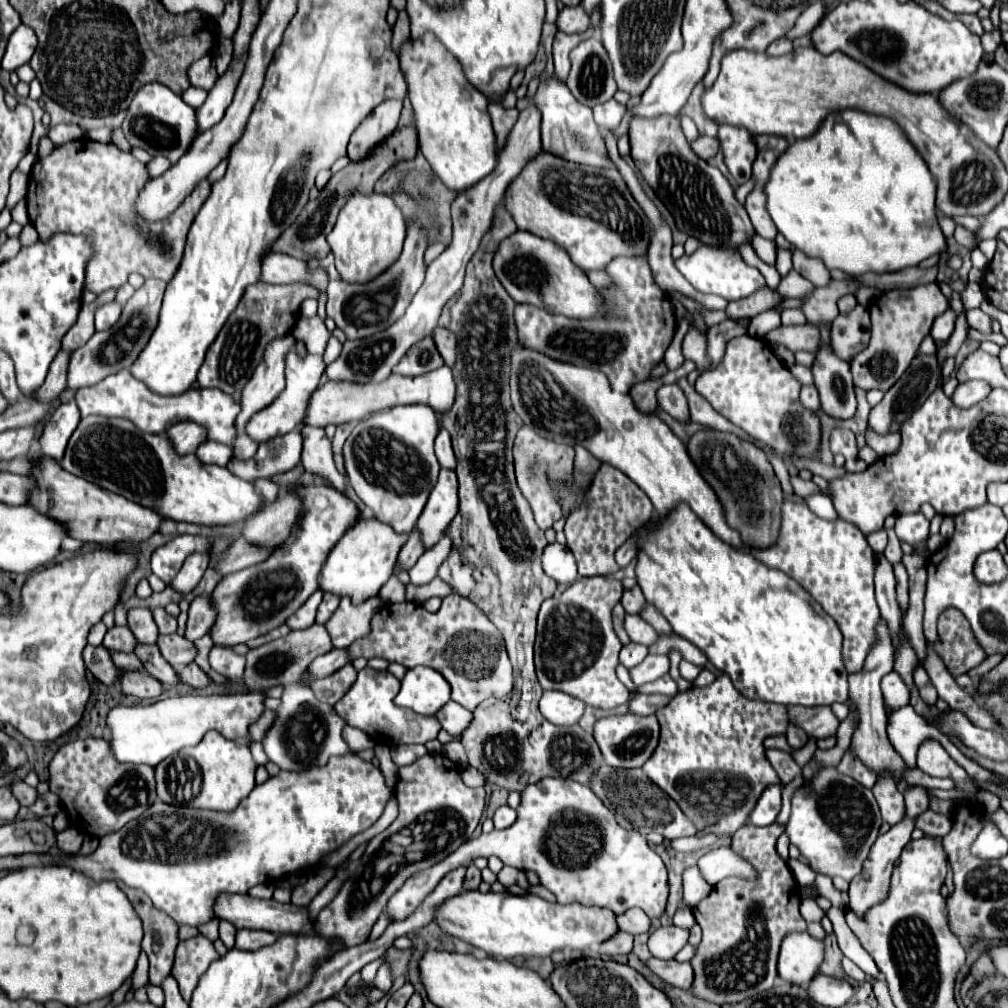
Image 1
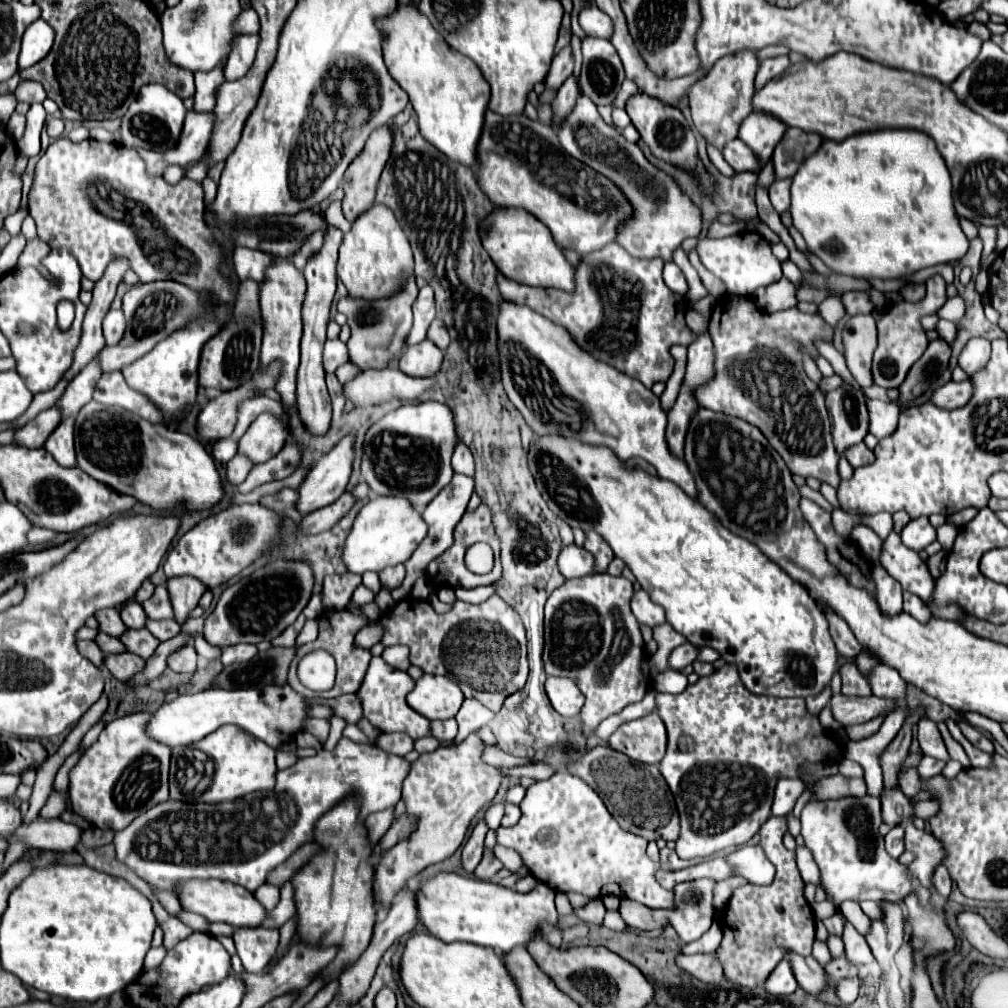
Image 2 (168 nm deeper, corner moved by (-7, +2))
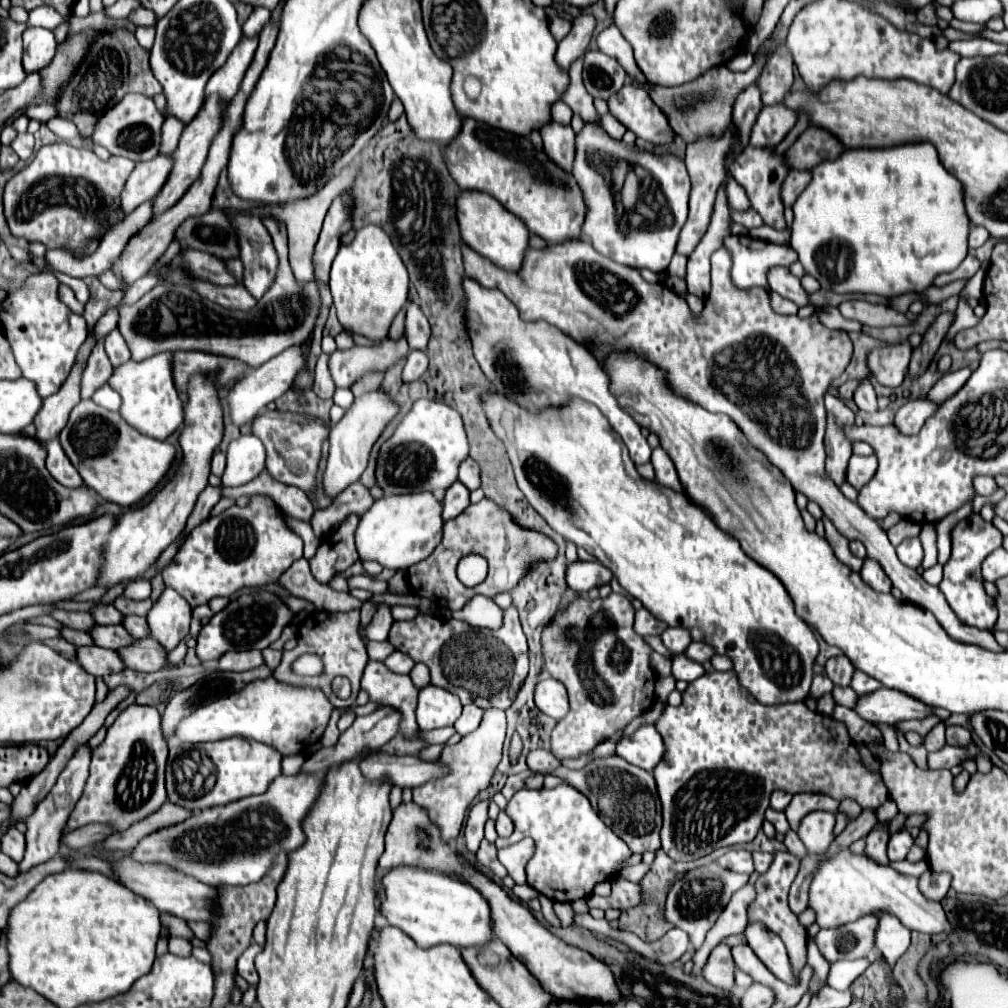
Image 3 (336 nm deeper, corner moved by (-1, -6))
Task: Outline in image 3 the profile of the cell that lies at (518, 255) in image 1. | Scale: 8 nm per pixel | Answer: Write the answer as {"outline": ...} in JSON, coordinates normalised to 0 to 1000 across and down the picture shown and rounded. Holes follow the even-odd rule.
{"outline":[[[458,190],[454,198],[454,220],[462,244],[490,260],[494,266],[500,266],[502,270],[516,270],[524,248],[524,226],[514,214],[508,214],[508,210],[504,210],[484,192]]]}

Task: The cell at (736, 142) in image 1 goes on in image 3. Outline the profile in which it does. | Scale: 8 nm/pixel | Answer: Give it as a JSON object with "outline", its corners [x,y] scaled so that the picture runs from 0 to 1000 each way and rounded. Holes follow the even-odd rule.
{"outline":[[[778,103],[758,105],[746,125],[742,143],[750,147],[768,147],[778,139],[778,135],[788,123],[790,111],[780,107]]]}

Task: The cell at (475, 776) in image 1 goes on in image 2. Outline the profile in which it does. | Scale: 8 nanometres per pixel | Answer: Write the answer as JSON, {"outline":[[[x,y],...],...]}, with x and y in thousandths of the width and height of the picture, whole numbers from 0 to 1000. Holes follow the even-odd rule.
{"outline":[[[530,758],[530,760],[516,760],[516,762],[500,762],[502,770],[524,770],[524,772],[530,772],[530,774],[542,774],[546,772],[552,764],[544,758]]]}

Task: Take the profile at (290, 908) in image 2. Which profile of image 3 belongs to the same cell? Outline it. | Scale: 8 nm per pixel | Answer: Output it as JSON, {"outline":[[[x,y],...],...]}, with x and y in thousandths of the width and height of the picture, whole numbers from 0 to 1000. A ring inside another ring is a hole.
{"outline":[[[187,915],[187,919],[194,927],[194,931],[198,931],[202,935],[208,933],[208,929],[210,929],[210,919],[208,917],[204,917],[204,915]]]}

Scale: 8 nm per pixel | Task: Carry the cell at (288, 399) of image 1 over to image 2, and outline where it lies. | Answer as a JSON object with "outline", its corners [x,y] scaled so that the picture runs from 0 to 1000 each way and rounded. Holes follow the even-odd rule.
{"outline":[[[258,411],[248,421],[244,431],[236,437],[236,448],[246,452],[250,460],[260,460],[268,456],[280,446],[280,440],[284,438],[286,417],[286,411],[284,417],[276,417],[268,411]]]}

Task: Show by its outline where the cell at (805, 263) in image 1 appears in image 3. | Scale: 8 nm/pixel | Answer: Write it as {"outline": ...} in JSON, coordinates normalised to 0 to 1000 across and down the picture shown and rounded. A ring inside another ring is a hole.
{"outline":[[[738,145],[736,151],[728,157],[728,161],[724,165],[724,173],[740,188],[746,206],[758,216],[758,222],[762,222],[770,228],[780,228],[780,220],[778,220],[778,212],[776,212],[778,204],[774,198],[774,185],[782,173],[782,167],[778,165],[776,155],[770,155],[766,151],[766,147]]]}

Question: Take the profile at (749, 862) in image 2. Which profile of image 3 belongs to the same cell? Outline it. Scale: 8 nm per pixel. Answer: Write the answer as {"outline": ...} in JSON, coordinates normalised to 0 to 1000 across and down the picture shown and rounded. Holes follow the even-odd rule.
{"outline":[[[746,845],[746,853],[748,853],[748,863],[752,867],[758,867],[766,855],[768,847],[760,847],[760,845]]]}

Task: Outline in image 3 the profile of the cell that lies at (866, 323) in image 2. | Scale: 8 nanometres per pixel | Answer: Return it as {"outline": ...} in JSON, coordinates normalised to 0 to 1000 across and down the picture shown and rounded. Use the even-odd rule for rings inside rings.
{"outline":[[[861,373],[851,377],[851,383],[847,387],[847,399],[853,407],[869,409],[869,389],[867,389],[867,383]]]}

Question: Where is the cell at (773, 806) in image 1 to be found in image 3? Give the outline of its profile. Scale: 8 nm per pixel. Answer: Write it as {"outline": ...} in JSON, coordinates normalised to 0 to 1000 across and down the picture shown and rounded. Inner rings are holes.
{"outline":[[[768,784],[768,786],[766,786],[766,792],[764,792],[764,802],[776,806],[776,804],[780,804],[780,800],[784,798],[784,794],[786,794],[786,788],[782,788],[782,786],[778,786],[778,784]]]}

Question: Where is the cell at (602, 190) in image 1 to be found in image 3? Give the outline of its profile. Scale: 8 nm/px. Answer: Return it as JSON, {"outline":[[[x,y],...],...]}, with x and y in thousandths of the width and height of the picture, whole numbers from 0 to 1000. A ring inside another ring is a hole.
{"outline":[[[460,117],[456,133],[450,137],[450,141],[444,147],[438,149],[438,153],[444,161],[444,169],[448,171],[448,177],[454,181],[456,187],[484,190],[502,208],[518,216],[528,232],[540,236],[544,242],[577,238],[577,222],[579,222],[579,214],[583,212],[583,204],[579,202],[579,192],[575,190],[571,177],[565,171],[558,169],[552,161],[548,161],[538,147],[530,147],[522,135],[488,127],[470,117]]]}

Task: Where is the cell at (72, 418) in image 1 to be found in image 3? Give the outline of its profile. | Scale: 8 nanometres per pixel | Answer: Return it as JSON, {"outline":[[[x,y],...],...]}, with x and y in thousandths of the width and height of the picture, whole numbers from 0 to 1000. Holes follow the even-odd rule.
{"outline":[[[52,435],[46,440],[46,446],[48,446],[46,464],[48,464],[48,468],[52,470],[54,476],[58,476],[60,480],[69,482],[69,484],[75,484],[75,482],[83,480],[79,470],[77,470],[77,466],[71,462],[71,458],[67,456],[65,448],[60,444],[60,438],[56,435]]]}

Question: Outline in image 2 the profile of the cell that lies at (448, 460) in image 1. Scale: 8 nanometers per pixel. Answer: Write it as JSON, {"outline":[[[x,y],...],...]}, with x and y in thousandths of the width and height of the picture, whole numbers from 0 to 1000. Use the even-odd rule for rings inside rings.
{"outline":[[[458,438],[452,440],[450,452],[448,452],[448,464],[450,464],[450,468],[462,470],[462,472],[470,472],[470,454],[468,454],[468,448]]]}

